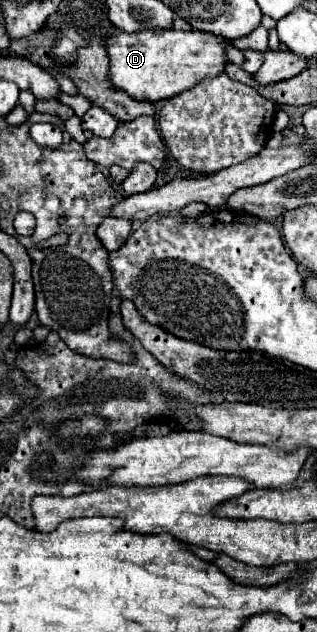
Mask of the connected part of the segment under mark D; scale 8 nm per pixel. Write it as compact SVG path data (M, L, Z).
M138 31L114 33L106 41L110 81L138 101L162 101L188 91L204 77L218 77L228 63L226 39L202 31Z

